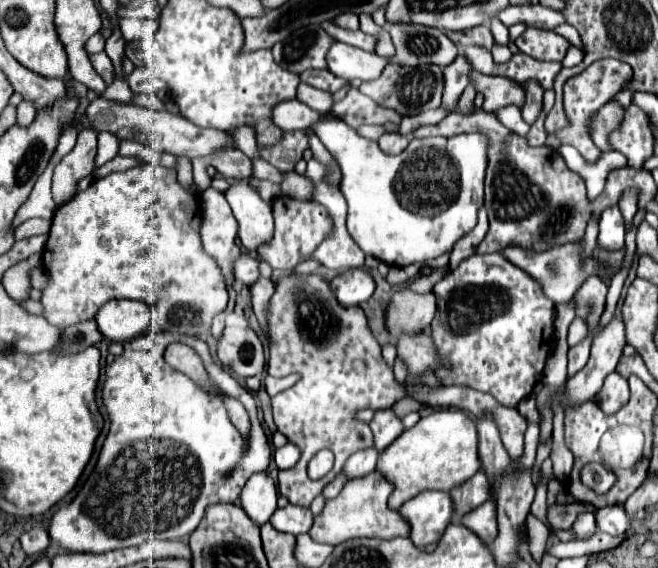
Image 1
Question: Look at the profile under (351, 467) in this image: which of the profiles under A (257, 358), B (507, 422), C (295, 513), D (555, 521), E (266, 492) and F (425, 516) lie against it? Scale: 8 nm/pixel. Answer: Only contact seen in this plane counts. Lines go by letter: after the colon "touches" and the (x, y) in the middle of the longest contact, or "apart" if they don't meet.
A: apart
B: touches (355, 452)
C: apart
D: apart
E: apart
F: apart

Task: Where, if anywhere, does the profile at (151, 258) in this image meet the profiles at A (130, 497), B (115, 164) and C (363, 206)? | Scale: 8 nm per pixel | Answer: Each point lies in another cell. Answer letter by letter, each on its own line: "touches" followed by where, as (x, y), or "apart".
A: touches (183, 334)
B: touches (118, 171)
C: apart

